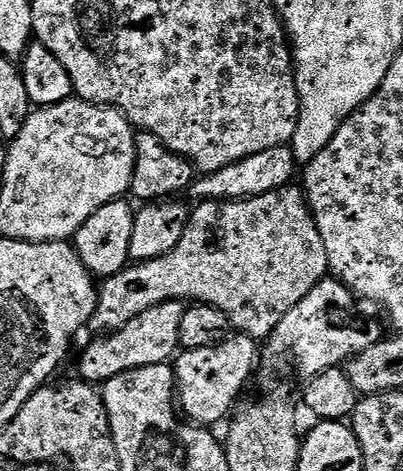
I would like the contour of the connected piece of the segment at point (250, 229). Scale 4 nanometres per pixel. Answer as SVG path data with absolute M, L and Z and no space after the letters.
M288 185L248 199L205 199L196 207L199 208L196 211L194 208L188 214L185 233L181 233L177 249L165 253L165 257L144 263L132 262L116 275L106 276L102 280L98 288L99 300L89 324L90 330L95 330L95 333L120 331L126 323L157 305L194 301L221 309L238 334L263 341L274 333L281 317L285 317L285 313L289 313L289 309L293 309L293 305L297 305L297 301L301 301L309 289L328 278L325 241L321 241L321 233L311 215L311 206L307 203L302 186Z

